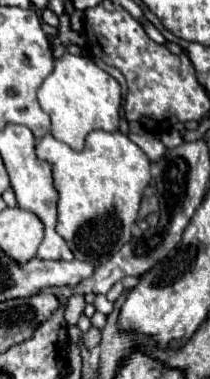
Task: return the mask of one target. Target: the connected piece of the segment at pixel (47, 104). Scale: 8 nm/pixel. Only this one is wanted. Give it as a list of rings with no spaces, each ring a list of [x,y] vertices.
[[[65,54],[55,60],[55,70],[39,86],[37,98],[41,108],[51,116],[51,136],[65,142],[73,150],[81,150],[87,134],[93,130],[113,132],[119,128],[121,88],[113,76],[89,58]]]

